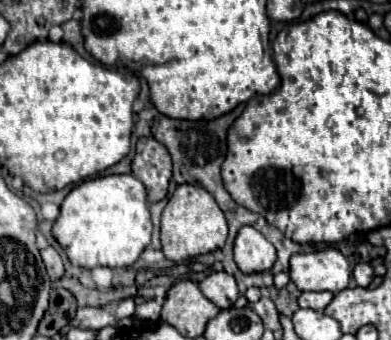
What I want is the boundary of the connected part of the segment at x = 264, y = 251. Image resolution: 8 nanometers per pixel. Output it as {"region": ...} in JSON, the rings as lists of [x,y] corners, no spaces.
{"region":[[[241,227],[235,243],[233,243],[235,263],[243,273],[257,273],[269,271],[277,261],[275,247],[255,229],[255,227]]]}

